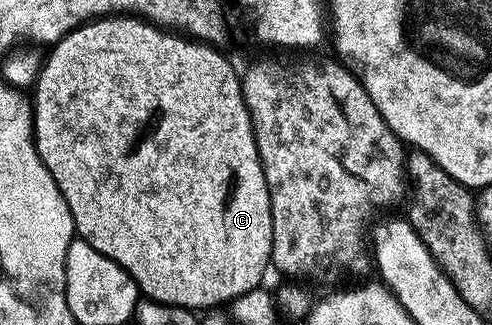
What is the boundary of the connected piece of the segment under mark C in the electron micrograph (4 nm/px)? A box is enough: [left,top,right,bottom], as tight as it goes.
[32,17,272,309]

